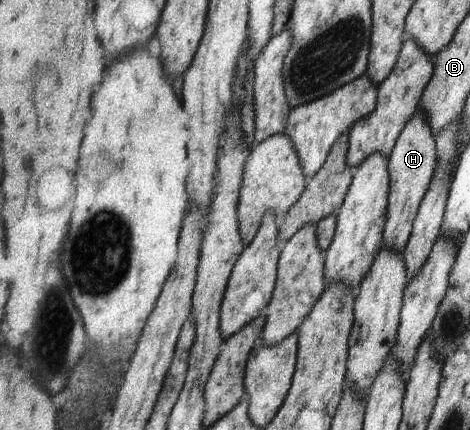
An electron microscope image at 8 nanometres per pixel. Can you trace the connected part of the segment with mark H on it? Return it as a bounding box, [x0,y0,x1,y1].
[381,108,437,253]

